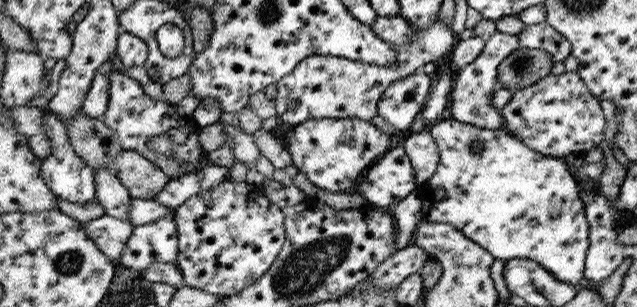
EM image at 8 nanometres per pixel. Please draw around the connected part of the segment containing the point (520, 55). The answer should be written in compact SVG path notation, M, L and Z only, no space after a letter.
M520 47L498 66L499 87L510 91L526 88L549 76L552 65L548 51Z

